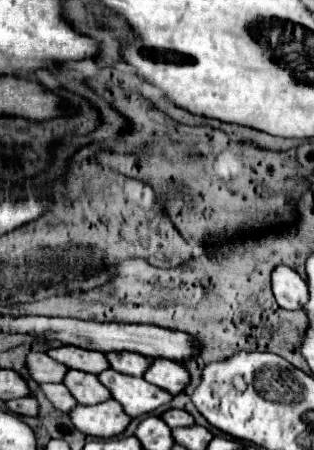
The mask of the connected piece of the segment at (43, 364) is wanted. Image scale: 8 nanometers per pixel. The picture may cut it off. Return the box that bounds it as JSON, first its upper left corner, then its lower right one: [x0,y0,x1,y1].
[26,352,68,384]

